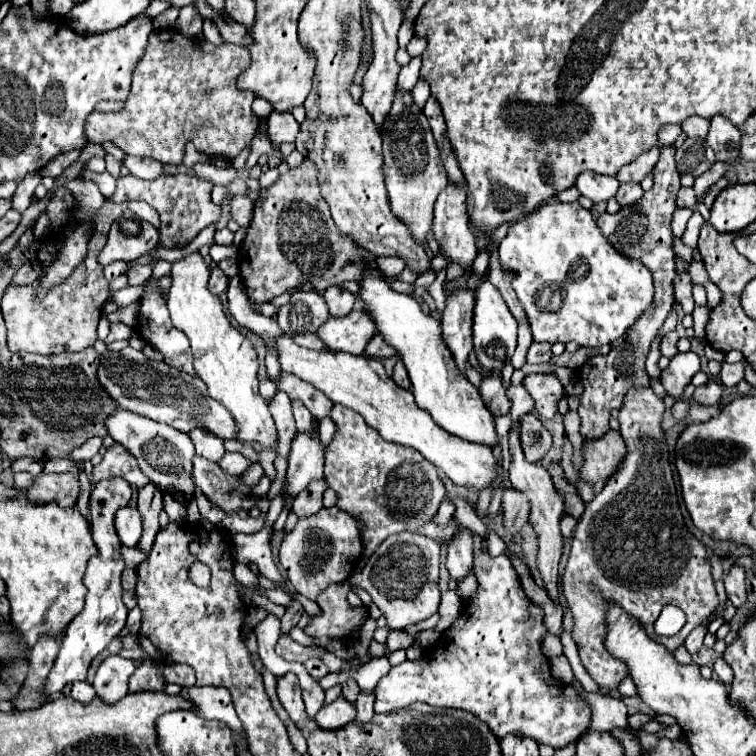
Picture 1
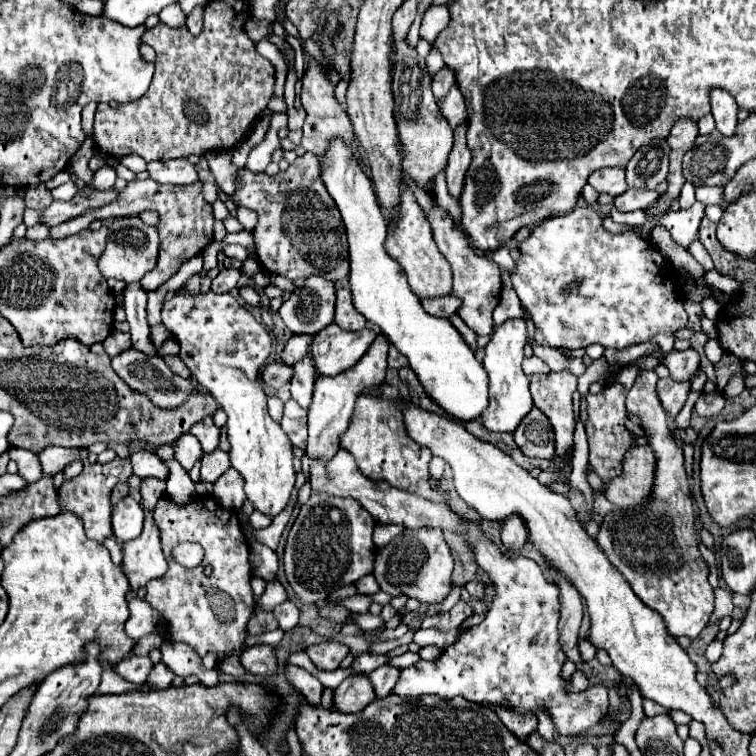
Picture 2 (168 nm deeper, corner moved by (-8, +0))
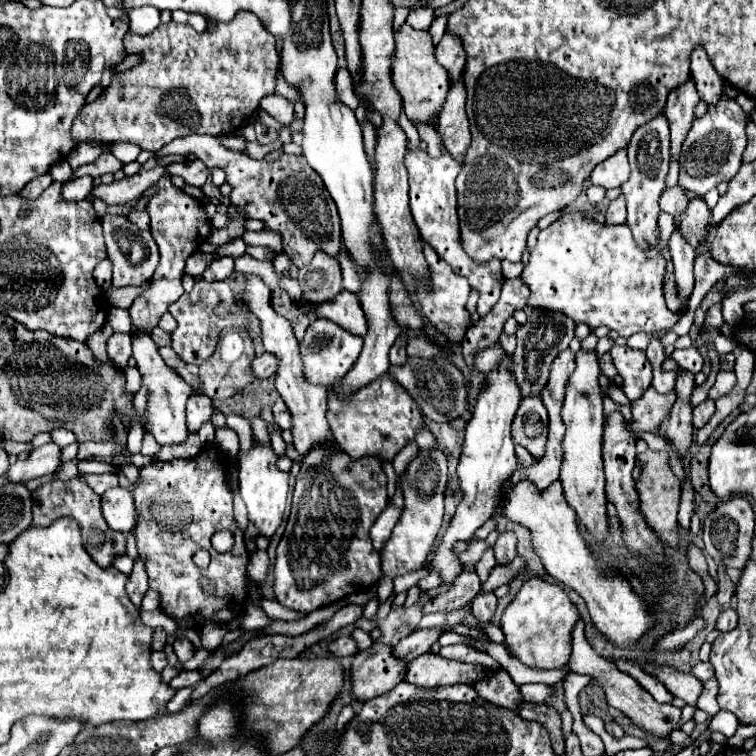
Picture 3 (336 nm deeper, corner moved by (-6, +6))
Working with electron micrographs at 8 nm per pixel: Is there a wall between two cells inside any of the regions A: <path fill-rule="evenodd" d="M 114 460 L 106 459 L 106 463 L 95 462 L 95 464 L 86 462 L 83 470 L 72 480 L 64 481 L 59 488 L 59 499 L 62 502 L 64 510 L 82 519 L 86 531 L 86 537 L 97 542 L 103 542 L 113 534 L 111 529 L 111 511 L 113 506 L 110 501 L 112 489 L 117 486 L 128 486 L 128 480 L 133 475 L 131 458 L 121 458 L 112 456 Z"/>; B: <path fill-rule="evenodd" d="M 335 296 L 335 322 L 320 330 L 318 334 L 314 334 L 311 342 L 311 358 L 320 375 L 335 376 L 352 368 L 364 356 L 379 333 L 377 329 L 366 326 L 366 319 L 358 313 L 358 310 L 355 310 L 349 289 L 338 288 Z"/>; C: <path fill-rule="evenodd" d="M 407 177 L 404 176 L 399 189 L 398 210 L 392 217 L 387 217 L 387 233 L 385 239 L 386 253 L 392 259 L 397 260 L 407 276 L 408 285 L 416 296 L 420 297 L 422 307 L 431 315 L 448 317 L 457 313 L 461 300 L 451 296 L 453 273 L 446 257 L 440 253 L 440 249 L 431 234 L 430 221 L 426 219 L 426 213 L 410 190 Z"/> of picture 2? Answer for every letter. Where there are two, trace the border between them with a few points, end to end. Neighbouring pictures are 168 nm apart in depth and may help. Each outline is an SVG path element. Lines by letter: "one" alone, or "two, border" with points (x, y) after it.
A: one
B: two, border (335, 320), (343, 329), (359, 329), (365, 326)
C: two, border (450, 295), (435, 295), (420, 299)

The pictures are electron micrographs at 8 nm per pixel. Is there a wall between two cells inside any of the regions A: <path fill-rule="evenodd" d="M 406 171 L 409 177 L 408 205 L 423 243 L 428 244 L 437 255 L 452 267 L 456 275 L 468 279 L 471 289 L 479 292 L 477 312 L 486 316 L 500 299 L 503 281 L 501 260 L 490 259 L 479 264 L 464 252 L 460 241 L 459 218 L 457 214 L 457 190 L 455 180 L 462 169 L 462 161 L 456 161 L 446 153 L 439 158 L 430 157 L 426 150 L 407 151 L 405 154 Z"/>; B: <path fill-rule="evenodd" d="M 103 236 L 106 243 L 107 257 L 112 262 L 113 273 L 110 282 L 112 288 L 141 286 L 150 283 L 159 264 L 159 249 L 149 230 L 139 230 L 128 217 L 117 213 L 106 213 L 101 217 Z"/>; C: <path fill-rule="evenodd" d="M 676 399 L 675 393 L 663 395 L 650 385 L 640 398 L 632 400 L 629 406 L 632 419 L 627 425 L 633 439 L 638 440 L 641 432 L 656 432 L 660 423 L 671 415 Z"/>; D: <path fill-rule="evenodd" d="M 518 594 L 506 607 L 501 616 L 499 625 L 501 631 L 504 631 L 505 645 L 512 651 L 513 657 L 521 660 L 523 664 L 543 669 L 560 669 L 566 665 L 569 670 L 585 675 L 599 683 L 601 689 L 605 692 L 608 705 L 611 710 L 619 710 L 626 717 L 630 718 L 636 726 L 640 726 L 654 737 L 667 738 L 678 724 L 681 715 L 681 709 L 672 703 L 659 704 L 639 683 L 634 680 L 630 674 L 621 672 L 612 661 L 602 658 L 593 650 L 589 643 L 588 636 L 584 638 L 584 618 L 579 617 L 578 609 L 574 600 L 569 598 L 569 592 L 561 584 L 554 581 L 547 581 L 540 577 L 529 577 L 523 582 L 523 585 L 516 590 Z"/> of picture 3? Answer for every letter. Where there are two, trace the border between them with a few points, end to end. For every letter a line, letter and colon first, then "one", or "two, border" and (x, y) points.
A: one
B: one
C: one
D: two, border (579, 617), (571, 631), (571, 650), (568, 655), (567, 664)

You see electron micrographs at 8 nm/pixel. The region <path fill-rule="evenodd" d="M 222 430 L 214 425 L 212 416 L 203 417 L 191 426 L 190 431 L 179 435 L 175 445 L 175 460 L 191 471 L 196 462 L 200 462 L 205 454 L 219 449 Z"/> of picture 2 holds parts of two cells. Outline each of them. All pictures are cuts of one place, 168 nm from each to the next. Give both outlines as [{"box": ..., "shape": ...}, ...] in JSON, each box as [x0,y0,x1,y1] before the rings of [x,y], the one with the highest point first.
[{"box":[189,415,222,454],"shape":[[[208,415],[194,423],[190,428],[189,434],[193,434],[200,441],[205,454],[210,454],[219,449],[221,432],[222,430],[214,425],[212,416]]]},{"box":[175,432,205,471],"shape":[[[186,432],[185,434],[179,435],[175,445],[175,460],[186,471],[191,471],[194,468],[194,464],[200,462],[204,456],[205,452],[202,450],[200,441],[193,434]]]}]

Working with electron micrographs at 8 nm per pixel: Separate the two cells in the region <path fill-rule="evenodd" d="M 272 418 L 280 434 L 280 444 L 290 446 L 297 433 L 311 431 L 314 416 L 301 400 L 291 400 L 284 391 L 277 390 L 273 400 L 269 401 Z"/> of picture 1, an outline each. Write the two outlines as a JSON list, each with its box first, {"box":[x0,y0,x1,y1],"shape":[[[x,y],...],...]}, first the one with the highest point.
[{"box":[269,390,298,446],"shape":[[[277,390],[273,400],[269,401],[269,409],[277,426],[278,434],[280,434],[280,444],[290,446],[296,436],[296,432],[298,433],[293,416],[291,398],[284,391]]]},{"box":[291,400,314,433],"shape":[[[291,400],[291,406],[298,433],[311,431],[314,423],[312,413],[307,410],[301,400]]]}]

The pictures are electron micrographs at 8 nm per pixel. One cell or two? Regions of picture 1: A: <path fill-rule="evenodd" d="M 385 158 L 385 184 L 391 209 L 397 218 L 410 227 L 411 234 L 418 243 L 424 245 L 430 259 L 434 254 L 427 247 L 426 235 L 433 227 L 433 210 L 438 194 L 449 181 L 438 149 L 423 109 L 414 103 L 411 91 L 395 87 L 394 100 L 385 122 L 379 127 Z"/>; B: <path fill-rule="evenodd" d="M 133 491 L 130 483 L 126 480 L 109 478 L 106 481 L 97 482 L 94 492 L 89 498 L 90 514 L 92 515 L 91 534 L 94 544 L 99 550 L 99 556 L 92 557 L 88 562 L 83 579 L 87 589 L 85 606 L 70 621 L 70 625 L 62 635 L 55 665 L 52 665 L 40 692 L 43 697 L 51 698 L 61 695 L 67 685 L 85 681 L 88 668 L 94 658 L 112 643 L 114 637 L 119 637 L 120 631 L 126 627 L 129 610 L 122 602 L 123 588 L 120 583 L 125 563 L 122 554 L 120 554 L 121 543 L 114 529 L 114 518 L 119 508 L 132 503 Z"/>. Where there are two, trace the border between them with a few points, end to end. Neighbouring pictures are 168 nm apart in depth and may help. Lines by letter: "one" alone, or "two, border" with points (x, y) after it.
A: one
B: one

